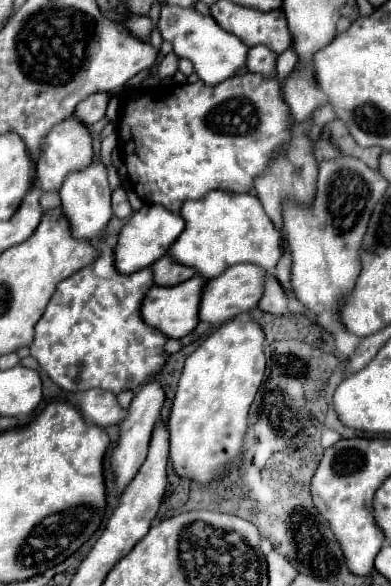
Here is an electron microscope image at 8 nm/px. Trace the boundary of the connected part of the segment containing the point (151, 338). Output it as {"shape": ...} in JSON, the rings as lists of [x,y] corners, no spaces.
{"shape":[[[99,243],[101,255],[99,259],[67,277],[57,285],[55,295],[51,297],[43,317],[35,327],[35,339],[31,343],[31,355],[39,361],[41,369],[49,375],[53,383],[57,383],[65,391],[87,391],[93,387],[107,389],[113,393],[121,393],[125,389],[137,389],[147,383],[153,375],[157,375],[167,359],[163,353],[163,345],[167,337],[159,331],[147,327],[139,315],[141,301],[147,289],[153,285],[151,269],[135,271],[135,275],[119,275],[113,267],[113,249],[107,243]]]}

